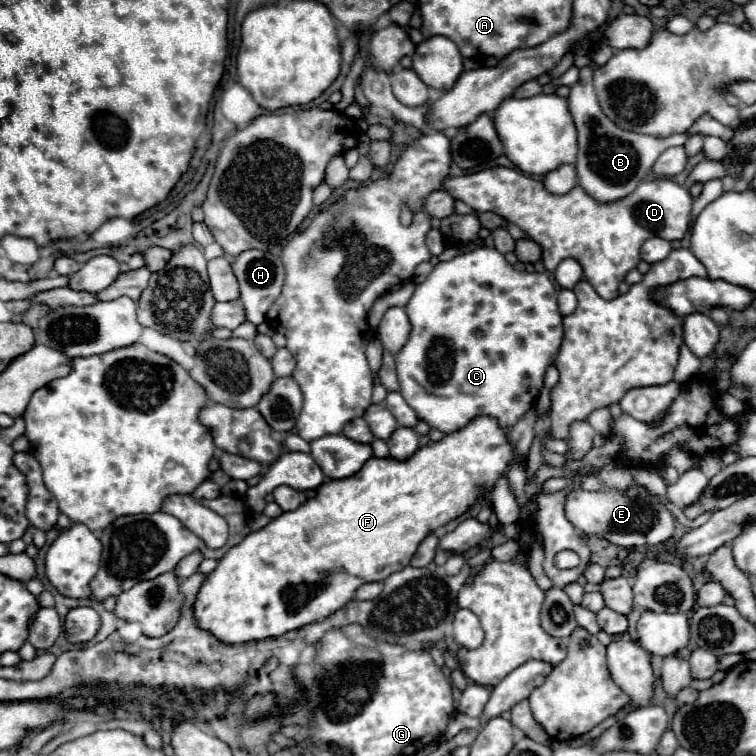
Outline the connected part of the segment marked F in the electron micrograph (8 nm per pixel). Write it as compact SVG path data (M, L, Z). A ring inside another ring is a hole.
M479 415L463 429L447 433L441 441L419 447L405 461L371 457L355 475L321 483L315 497L301 503L295 511L281 513L225 553L197 595L195 617L199 627L211 631L223 643L247 643L279 637L307 623L325 619L351 601L363 583L383 581L387 575L407 567L427 535L457 519L481 497L491 493L497 479L507 473L507 465L513 457L515 451L507 439L507 429L503 429L497 419Z

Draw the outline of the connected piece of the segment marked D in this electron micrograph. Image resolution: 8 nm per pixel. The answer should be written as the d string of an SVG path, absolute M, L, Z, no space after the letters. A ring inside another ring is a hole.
M493 167L463 177L449 177L445 179L443 189L479 213L493 211L519 225L527 237L543 247L543 265L547 271L555 271L563 259L575 257L585 271L585 279L603 299L615 299L619 295L617 287L627 271L637 267L639 247L645 239L683 239L693 203L689 189L667 177L643 181L631 195L625 195L615 203L599 203L579 185L565 195L549 193L541 179L509 167Z

